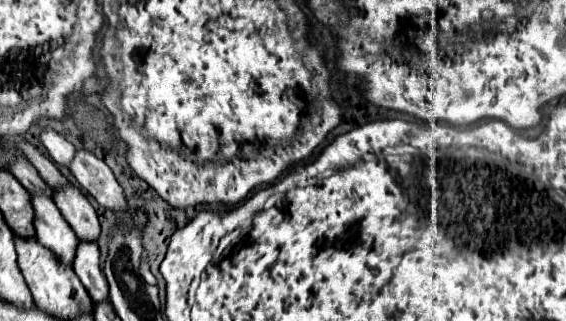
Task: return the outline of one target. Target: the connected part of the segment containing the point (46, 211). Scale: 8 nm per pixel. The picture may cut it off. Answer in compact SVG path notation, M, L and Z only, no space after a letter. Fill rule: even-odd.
M35 189L35 193L31 193L31 205L35 211L33 225L39 241L65 263L71 263L75 257L77 237L71 225L67 225L65 217L59 213L55 201L43 189Z

